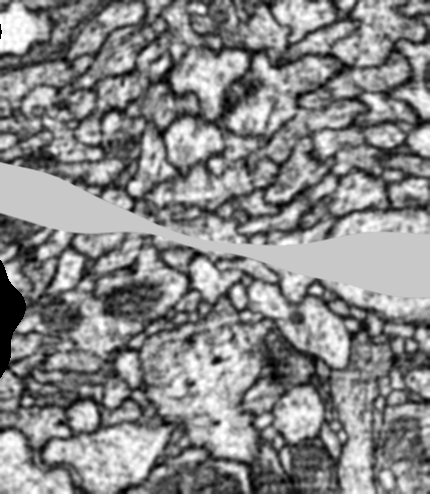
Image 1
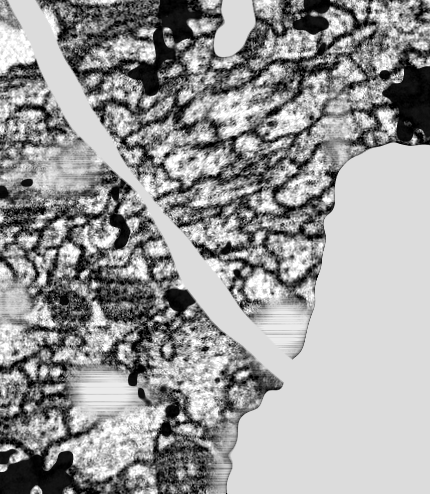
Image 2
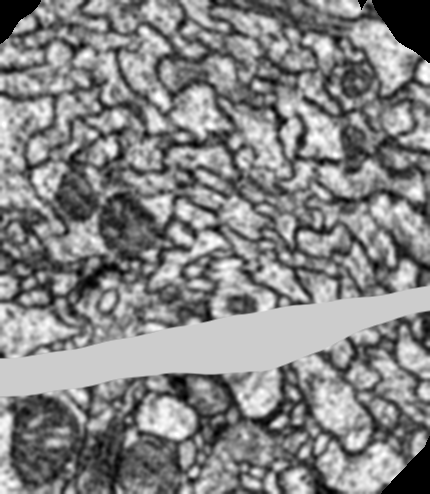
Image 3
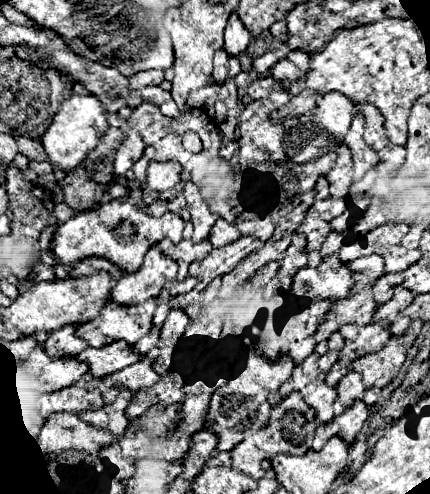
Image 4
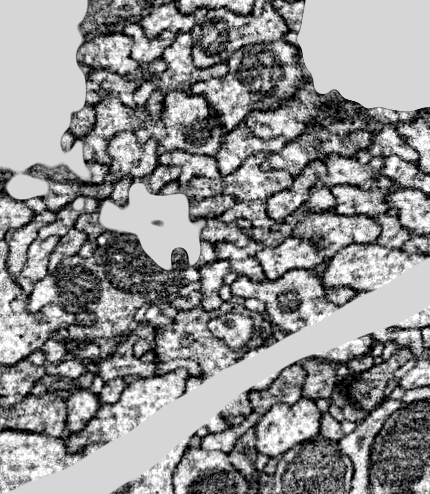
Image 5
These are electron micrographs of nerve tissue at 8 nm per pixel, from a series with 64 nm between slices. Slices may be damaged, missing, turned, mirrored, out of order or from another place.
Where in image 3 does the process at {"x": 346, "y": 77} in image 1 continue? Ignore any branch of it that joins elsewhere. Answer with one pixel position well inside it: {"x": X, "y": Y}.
{"x": 410, "y": 229}

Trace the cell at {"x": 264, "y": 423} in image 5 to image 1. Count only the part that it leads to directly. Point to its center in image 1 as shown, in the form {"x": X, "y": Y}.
{"x": 301, "y": 413}

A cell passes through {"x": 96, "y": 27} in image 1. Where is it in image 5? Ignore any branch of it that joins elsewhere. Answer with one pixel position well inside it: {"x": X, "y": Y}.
{"x": 112, "y": 52}

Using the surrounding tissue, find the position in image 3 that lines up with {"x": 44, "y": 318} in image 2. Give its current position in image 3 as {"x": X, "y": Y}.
{"x": 49, "y": 185}

